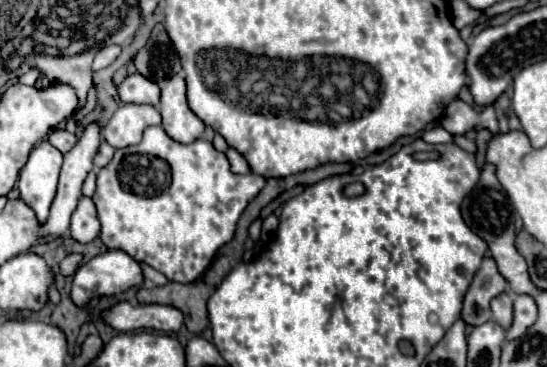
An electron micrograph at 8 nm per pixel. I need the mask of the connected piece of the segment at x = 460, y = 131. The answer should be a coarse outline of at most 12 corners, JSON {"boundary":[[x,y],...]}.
{"boundary":[[461,99],[448,105],[440,123],[453,136],[475,128],[500,132],[492,105],[476,111]]}

